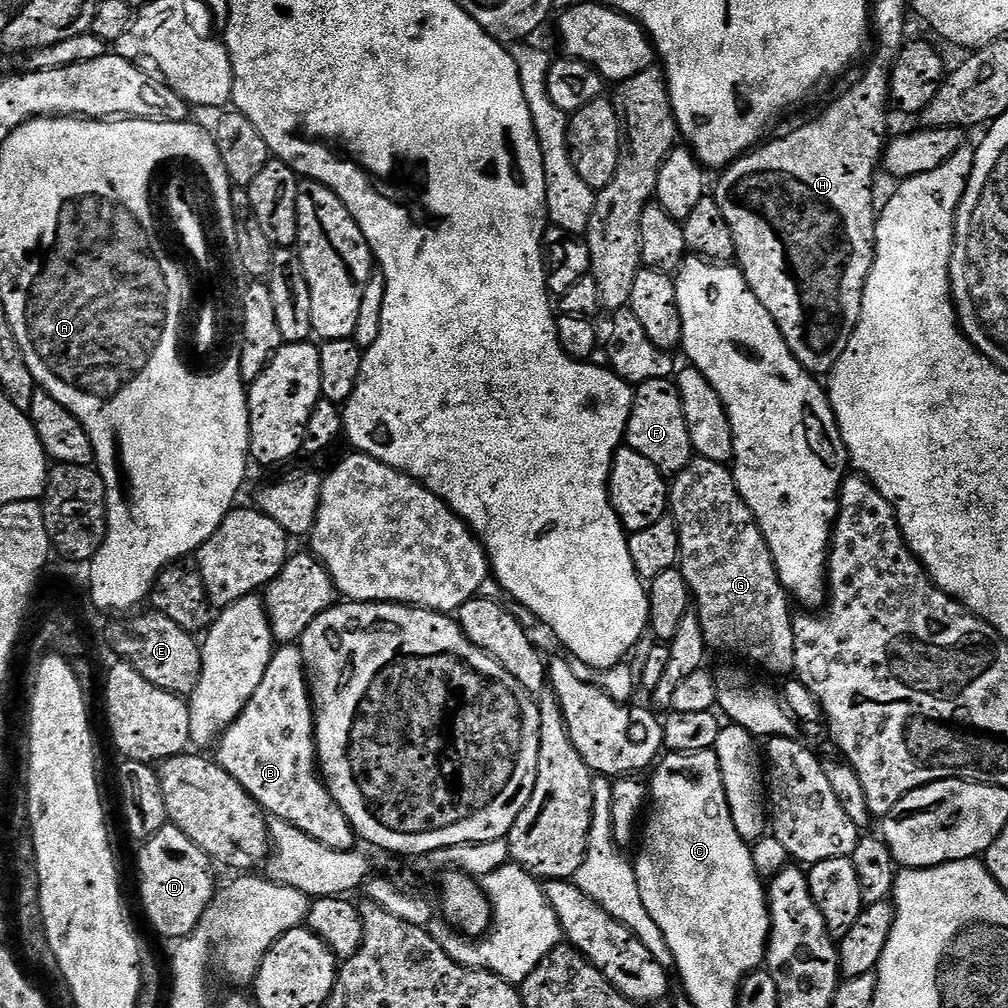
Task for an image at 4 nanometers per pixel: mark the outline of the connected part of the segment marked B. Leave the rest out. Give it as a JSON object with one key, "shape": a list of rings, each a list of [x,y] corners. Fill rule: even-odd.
{"shape":[[[280,646],[273,651],[270,666],[266,666],[266,674],[262,674],[262,682],[236,720],[225,729],[214,751],[216,763],[260,803],[265,813],[294,825],[330,850],[351,852],[357,847],[358,837],[355,830],[350,826],[346,814],[342,814],[338,802],[334,802],[328,792],[327,783],[320,774],[310,680],[304,671],[304,653],[299,647]]]}

